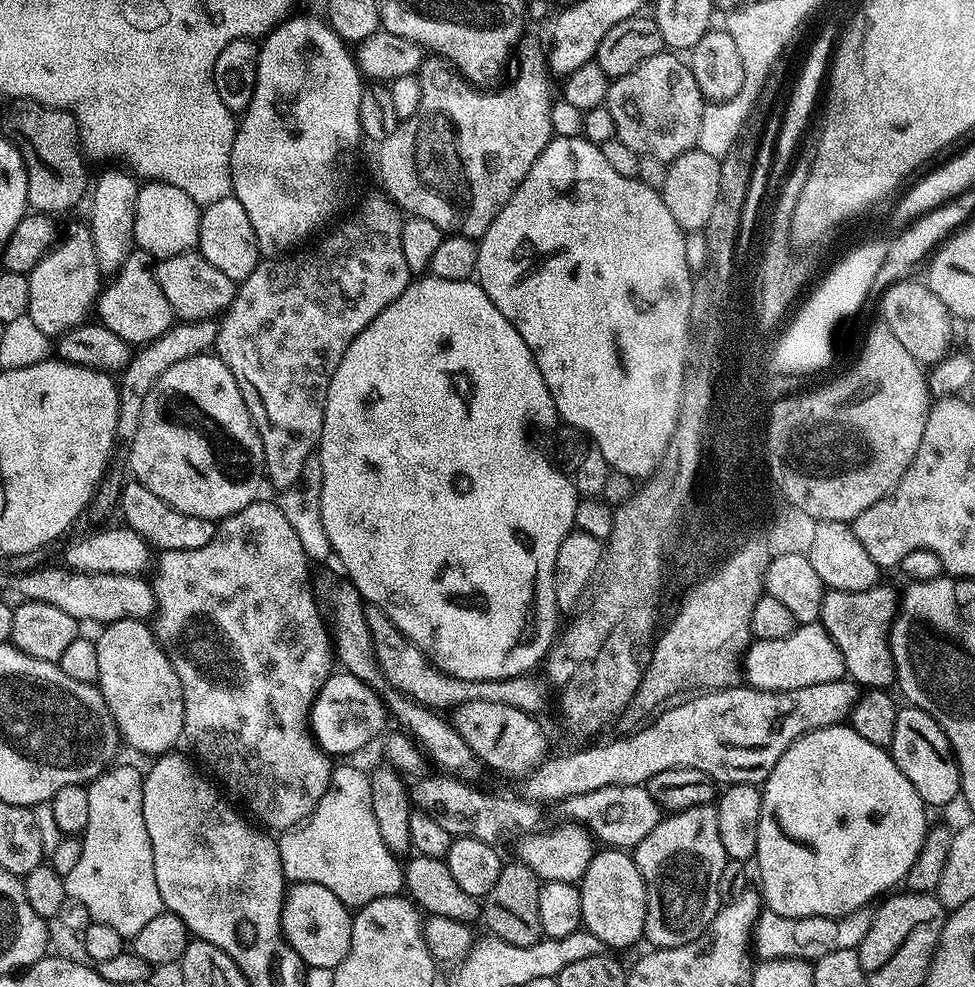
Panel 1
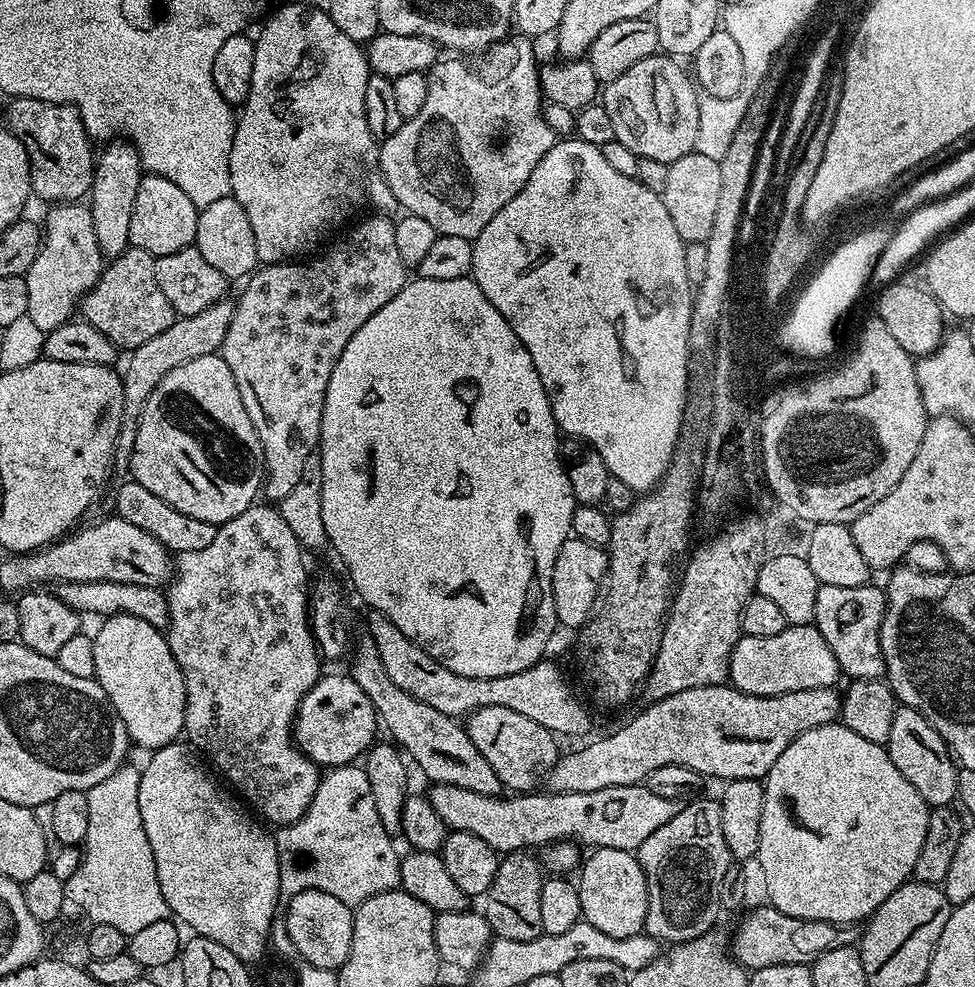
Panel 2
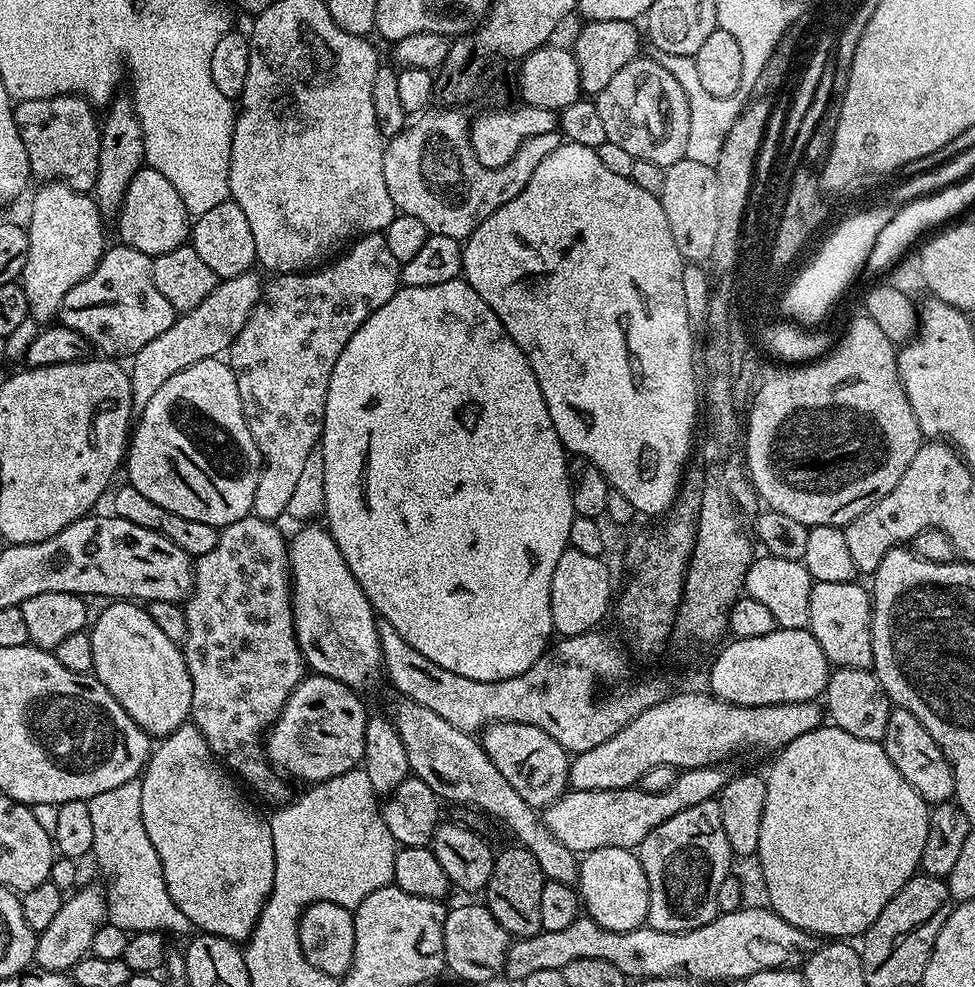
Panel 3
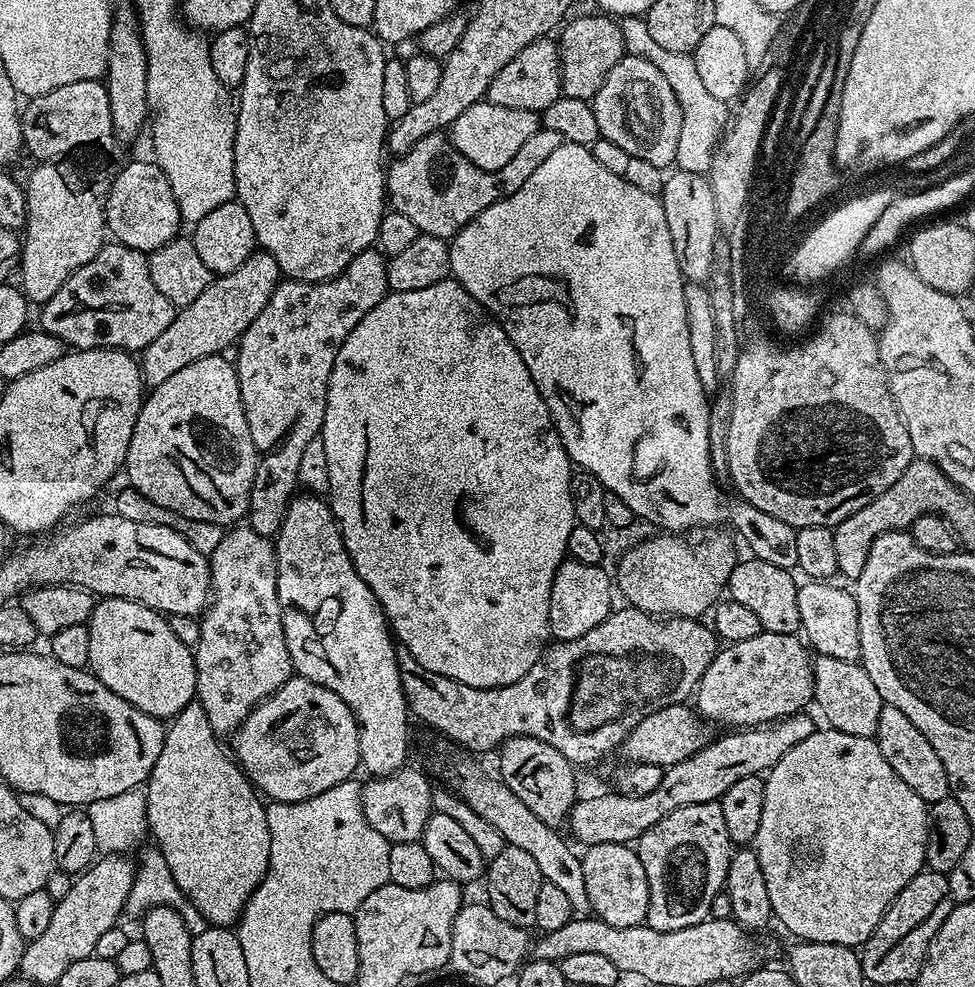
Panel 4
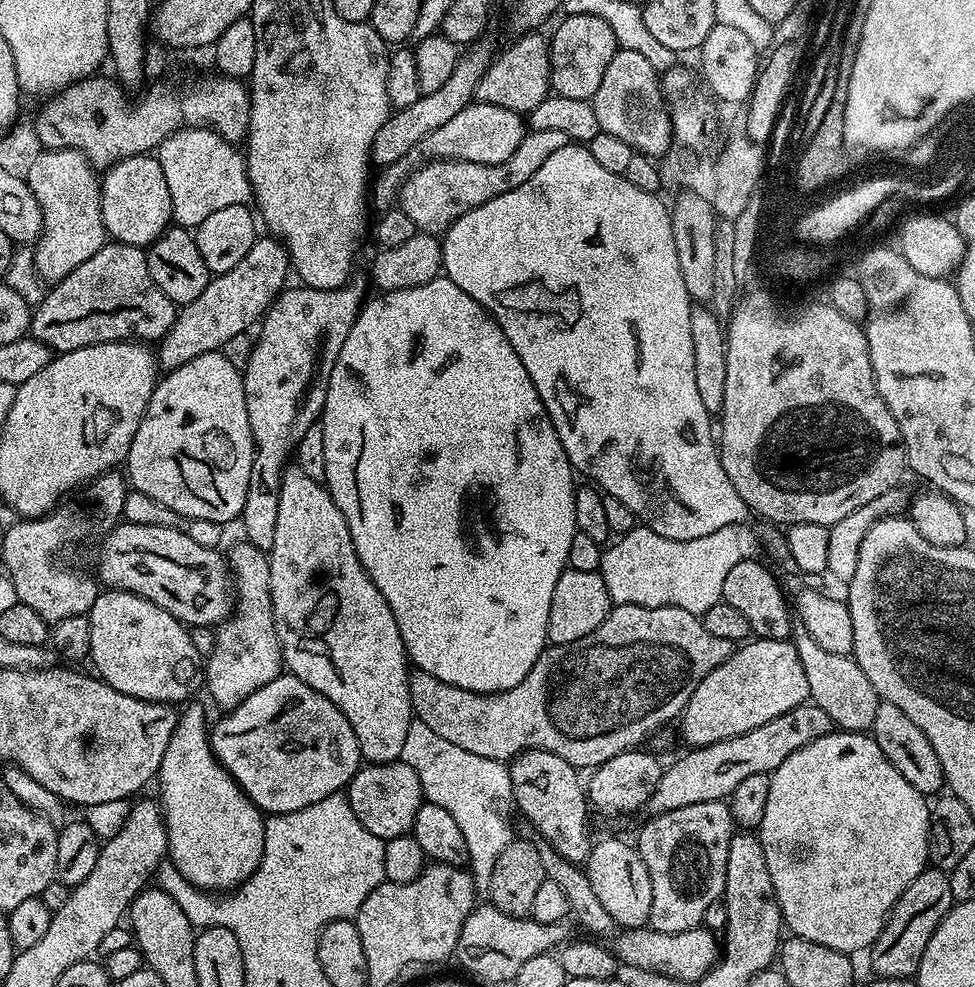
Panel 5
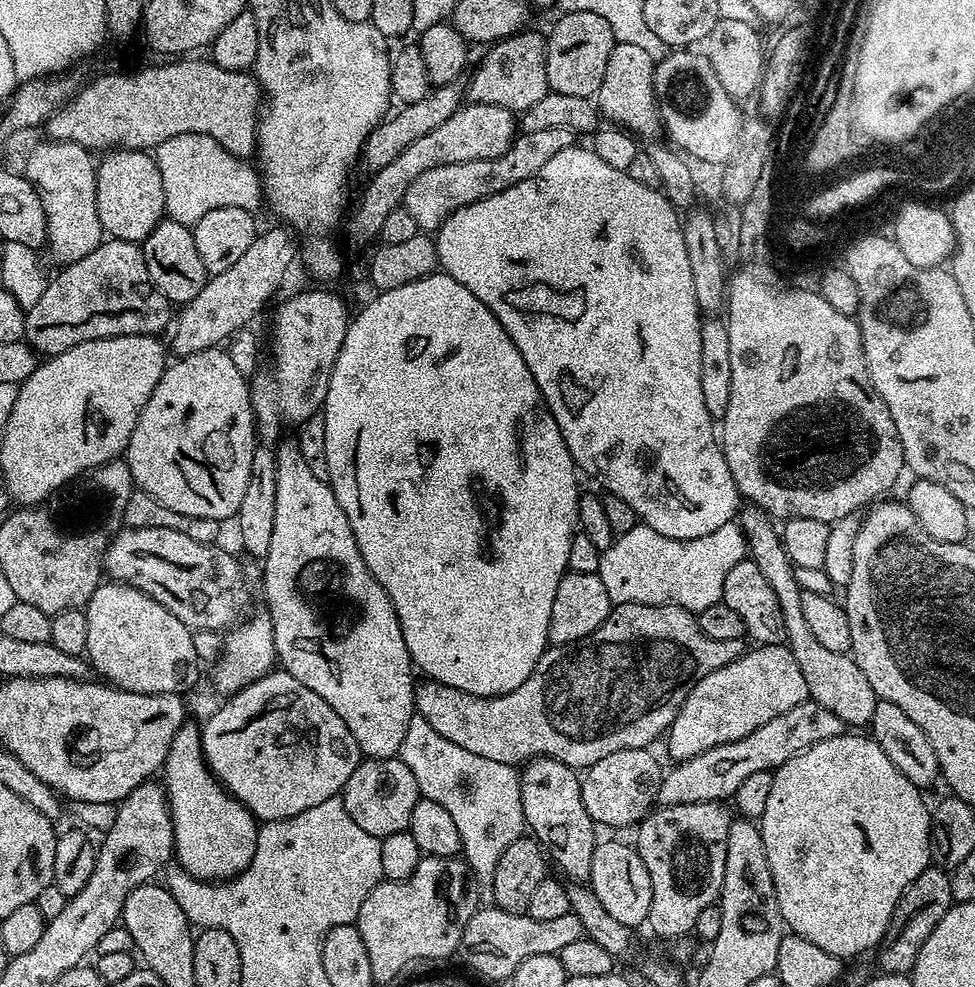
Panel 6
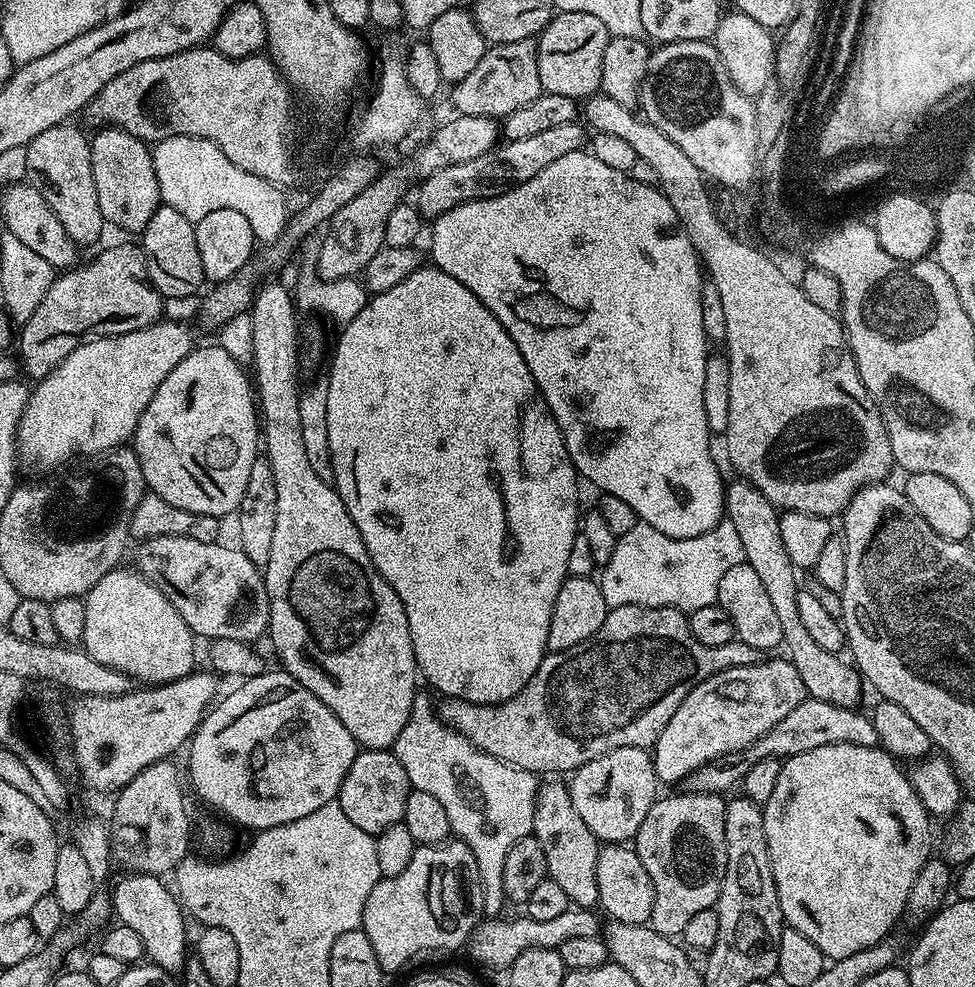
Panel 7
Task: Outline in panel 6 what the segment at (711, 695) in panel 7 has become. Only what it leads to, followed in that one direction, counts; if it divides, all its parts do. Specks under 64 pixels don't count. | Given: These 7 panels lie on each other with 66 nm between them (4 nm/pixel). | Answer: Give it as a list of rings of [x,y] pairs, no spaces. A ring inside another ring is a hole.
[[[762,644],[749,647],[734,662],[706,674],[690,690],[686,702],[678,710],[672,727],[666,733],[668,752],[673,761],[689,760],[714,746],[746,738],[758,726],[766,726],[770,718],[786,714],[790,706],[809,699],[802,666],[784,644]]]

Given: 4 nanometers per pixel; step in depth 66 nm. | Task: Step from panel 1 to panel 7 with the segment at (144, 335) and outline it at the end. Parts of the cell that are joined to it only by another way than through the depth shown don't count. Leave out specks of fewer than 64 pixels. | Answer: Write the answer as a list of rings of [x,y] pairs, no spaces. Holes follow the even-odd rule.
[[[116,244],[113,248],[98,253],[89,264],[82,264],[61,271],[55,277],[38,308],[19,329],[18,360],[23,371],[25,368],[33,378],[50,374],[64,361],[66,354],[73,352],[77,343],[85,338],[126,334],[134,330],[142,330],[161,319],[160,311],[163,310],[165,301],[148,277],[148,264],[144,261],[143,251],[137,245],[135,248],[132,244]]]

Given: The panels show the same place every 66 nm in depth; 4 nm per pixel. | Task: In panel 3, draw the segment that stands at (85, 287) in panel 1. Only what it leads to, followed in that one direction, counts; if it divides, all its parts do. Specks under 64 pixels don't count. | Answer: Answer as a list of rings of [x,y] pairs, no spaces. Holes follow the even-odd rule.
[[[44,182],[39,185],[28,216],[28,261],[24,267],[22,287],[28,303],[28,315],[37,325],[44,326],[60,315],[62,298],[82,282],[104,257],[105,217],[87,192],[76,192],[63,182]]]

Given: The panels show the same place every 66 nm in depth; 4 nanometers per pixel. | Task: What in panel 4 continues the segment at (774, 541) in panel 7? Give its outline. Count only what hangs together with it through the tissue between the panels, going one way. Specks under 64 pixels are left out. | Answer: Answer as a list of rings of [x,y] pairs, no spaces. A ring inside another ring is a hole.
[[[817,655],[812,673],[816,686],[814,704],[820,707],[821,714],[828,719],[827,727],[854,734],[858,738],[875,737],[878,718],[882,718],[885,703],[878,694],[878,686],[874,686],[870,674],[866,674],[864,665],[859,662],[842,662],[842,658]]]

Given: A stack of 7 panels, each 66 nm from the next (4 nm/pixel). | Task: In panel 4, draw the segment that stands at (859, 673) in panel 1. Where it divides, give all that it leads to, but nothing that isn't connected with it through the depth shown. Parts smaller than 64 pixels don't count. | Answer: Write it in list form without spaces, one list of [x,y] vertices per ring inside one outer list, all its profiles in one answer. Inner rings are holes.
[[[804,582],[799,585],[798,610],[800,614],[800,632],[803,639],[810,645],[813,653],[830,658],[842,658],[842,662],[857,662],[860,658],[860,622],[855,595],[844,588],[839,588],[836,582]]]

